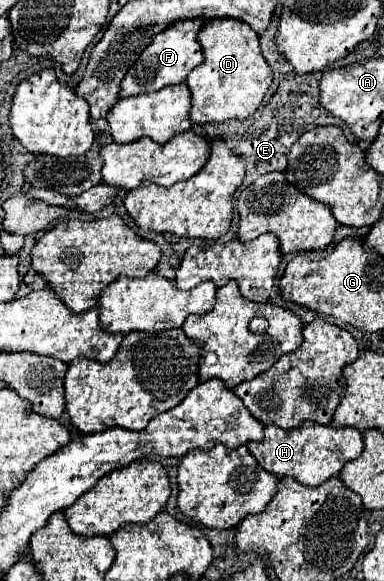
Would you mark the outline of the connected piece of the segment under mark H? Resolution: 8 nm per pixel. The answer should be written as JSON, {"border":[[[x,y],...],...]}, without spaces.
{"border":[[[306,422],[304,426],[294,430],[268,426],[264,430],[264,440],[250,442],[248,450],[266,472],[276,474],[278,478],[292,476],[300,484],[320,486],[328,478],[336,476],[346,462],[358,458],[364,450],[364,444],[362,444],[362,434],[354,428],[332,428],[332,426],[318,426],[314,422]]]}

